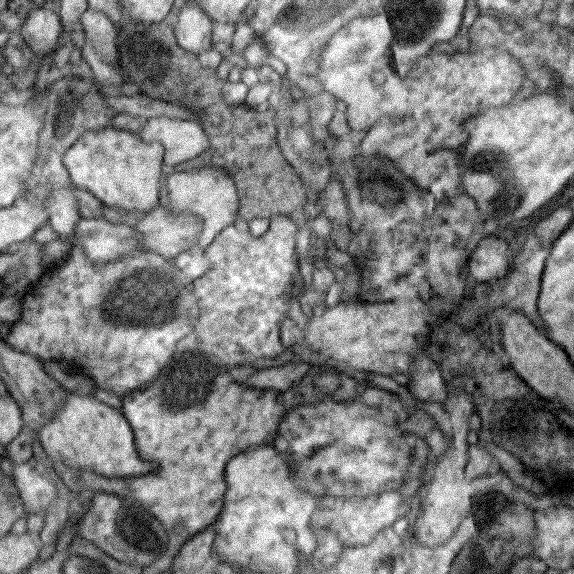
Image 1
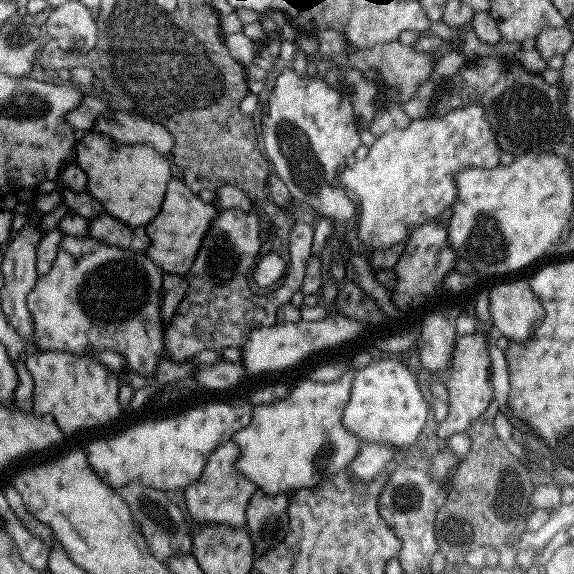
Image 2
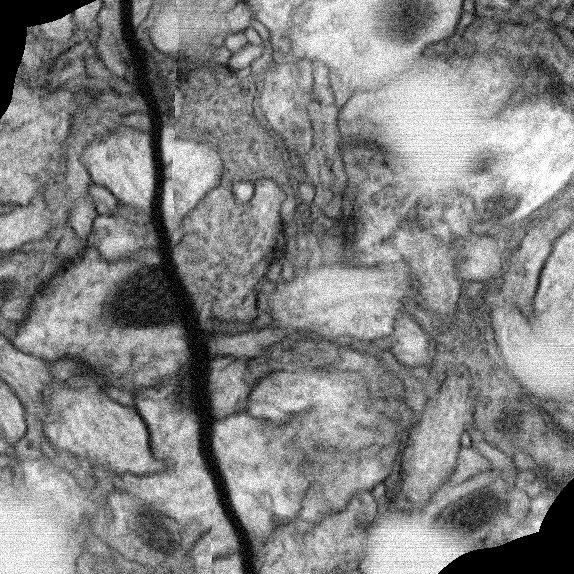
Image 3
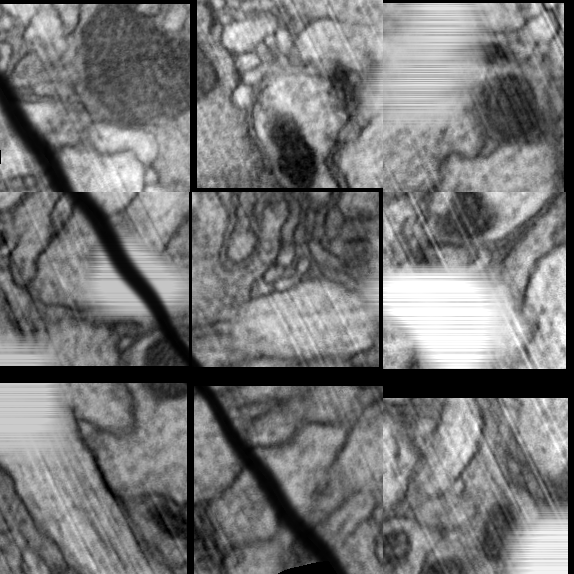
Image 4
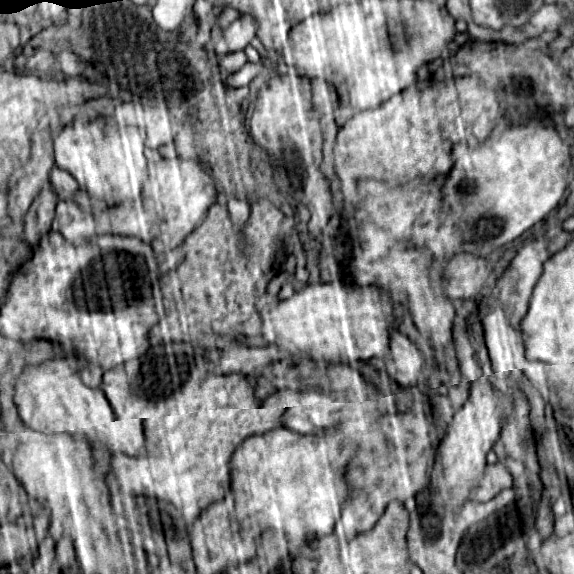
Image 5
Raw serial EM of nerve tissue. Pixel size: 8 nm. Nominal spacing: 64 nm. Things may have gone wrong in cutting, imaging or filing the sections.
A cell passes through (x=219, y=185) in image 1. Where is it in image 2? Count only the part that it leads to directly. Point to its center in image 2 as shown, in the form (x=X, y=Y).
(x=176, y=235)

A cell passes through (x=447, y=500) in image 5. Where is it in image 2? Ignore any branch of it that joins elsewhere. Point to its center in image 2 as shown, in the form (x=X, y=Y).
(x=471, y=387)

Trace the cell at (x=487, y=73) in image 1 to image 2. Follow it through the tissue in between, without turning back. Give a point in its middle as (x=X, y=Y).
(x=409, y=176)

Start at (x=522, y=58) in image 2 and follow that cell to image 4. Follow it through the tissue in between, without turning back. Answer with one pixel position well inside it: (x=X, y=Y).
(x=521, y=50)

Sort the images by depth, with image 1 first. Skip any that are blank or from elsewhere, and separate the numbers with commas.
1, 3, 5, 4, 2

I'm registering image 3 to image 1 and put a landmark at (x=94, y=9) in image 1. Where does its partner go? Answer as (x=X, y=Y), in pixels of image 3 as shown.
(x=109, y=7)

